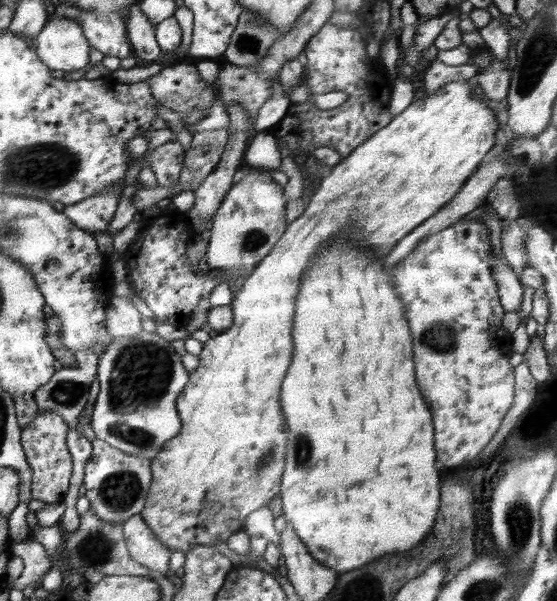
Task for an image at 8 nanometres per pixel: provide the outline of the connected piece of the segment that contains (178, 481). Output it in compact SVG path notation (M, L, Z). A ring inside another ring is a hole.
M474 81L448 82L436 94L412 102L386 127L336 164L321 181L321 187L309 198L304 213L290 223L273 251L234 293L230 303L233 324L203 343L199 366L190 372L190 389L186 389L186 393L182 393L182 401L178 401L186 429L182 429L182 437L173 437L174 441L166 443L162 452L151 460L152 485L146 505L139 514L157 540L172 552L186 554L194 545L212 546L215 541L227 543L230 536L243 531L248 515L266 507L281 489L280 479L286 463L286 435L284 415L280 409L280 385L292 359L292 325L302 277L319 249L338 236L347 225L356 230L353 245L369 246L377 257L385 257L398 241L435 216L444 203L453 199L484 155L494 147L495 131L505 122L503 116L492 112L484 102L471 98Z

